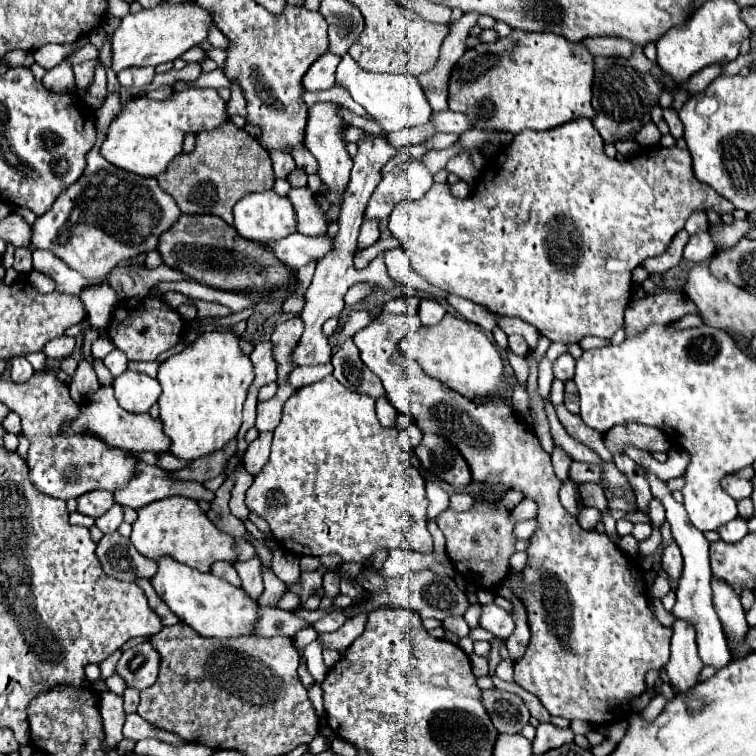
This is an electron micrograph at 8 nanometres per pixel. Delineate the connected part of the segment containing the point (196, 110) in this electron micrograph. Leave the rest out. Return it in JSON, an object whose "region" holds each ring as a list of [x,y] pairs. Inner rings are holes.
{"region":[[[186,89],[174,93],[168,101],[140,97],[130,101],[126,109],[110,123],[110,133],[100,147],[100,153],[106,161],[122,167],[124,171],[142,177],[156,177],[176,155],[182,153],[182,141],[186,133],[216,129],[226,119],[226,103],[216,93],[216,89]]]}

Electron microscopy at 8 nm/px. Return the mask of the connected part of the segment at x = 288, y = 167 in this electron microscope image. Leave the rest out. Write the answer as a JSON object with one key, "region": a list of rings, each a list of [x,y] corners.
{"region":[[[270,151],[270,159],[274,163],[274,173],[278,179],[286,179],[290,171],[296,169],[296,163],[294,159],[288,155],[288,153],[282,153],[282,151]]]}

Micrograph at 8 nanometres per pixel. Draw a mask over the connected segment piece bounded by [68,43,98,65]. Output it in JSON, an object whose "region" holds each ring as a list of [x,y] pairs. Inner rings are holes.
{"region":[[[86,43],[80,51],[76,51],[72,57],[68,57],[68,63],[70,65],[78,65],[82,61],[88,61],[88,59],[98,59],[98,49],[90,43]]]}

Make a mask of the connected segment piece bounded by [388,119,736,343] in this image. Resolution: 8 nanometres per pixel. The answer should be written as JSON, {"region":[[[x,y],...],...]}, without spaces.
{"region":[[[574,119],[570,123],[554,127],[550,131],[520,131],[520,133],[516,133],[512,143],[492,161],[490,167],[486,167],[482,179],[478,181],[478,185],[474,187],[474,191],[468,197],[460,199],[460,197],[452,195],[448,183],[434,183],[432,189],[422,199],[404,201],[404,203],[396,205],[394,211],[390,213],[388,227],[390,227],[392,235],[402,241],[402,247],[408,253],[408,257],[412,259],[416,273],[420,273],[430,285],[444,289],[448,293],[466,297],[466,299],[486,307],[492,313],[518,317],[518,319],[534,325],[550,341],[564,343],[564,339],[568,339],[566,343],[578,343],[580,339],[590,337],[590,335],[610,339],[616,333],[616,329],[624,321],[624,309],[630,301],[632,269],[642,265],[644,259],[648,259],[648,257],[662,255],[666,251],[666,247],[670,245],[670,241],[674,239],[674,235],[684,229],[684,223],[692,213],[716,211],[718,215],[726,215],[726,213],[734,213],[734,209],[736,207],[730,201],[726,201],[724,197],[720,197],[710,185],[700,183],[694,177],[692,157],[686,149],[682,151],[678,147],[668,147],[668,149],[662,147],[652,153],[634,155],[628,161],[618,161],[604,153],[604,141],[588,119]]]}

